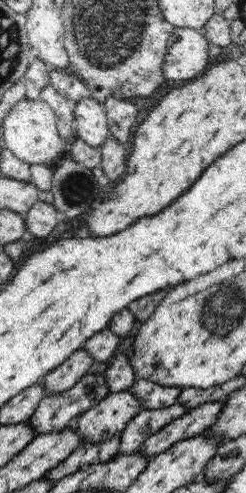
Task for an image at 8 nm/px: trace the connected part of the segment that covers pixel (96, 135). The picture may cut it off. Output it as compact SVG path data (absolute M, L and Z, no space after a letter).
M83 98L76 102L76 133L79 139L86 141L91 147L101 147L111 135L105 105L91 98Z

